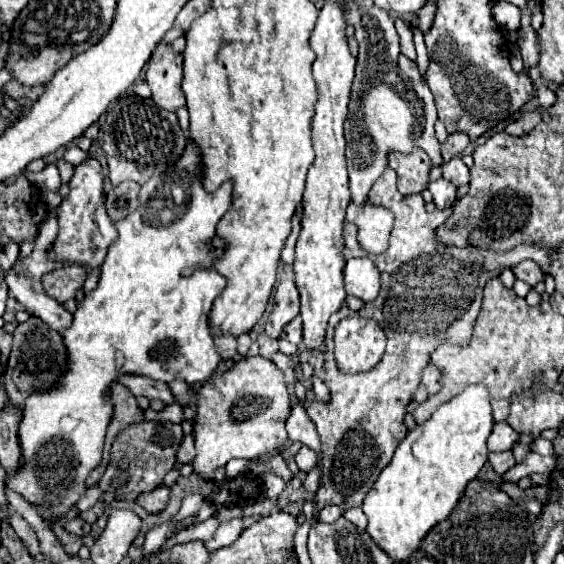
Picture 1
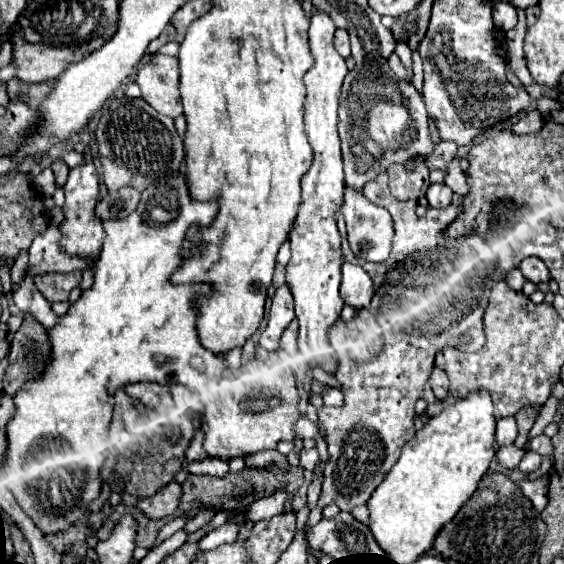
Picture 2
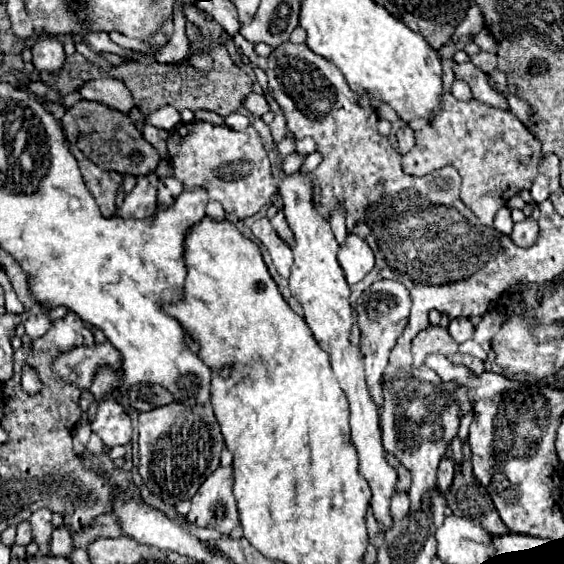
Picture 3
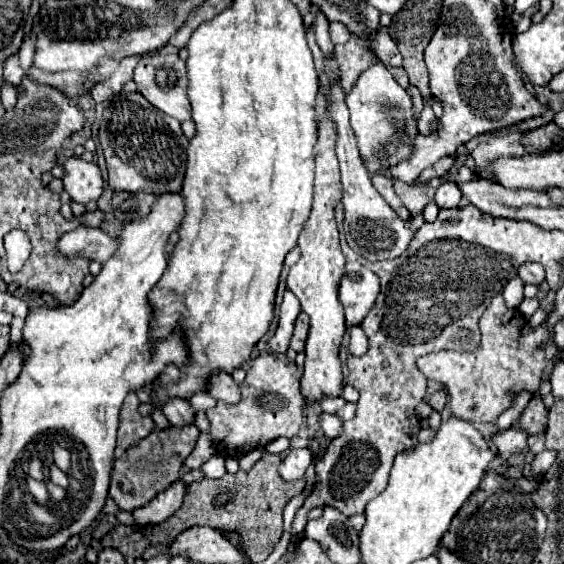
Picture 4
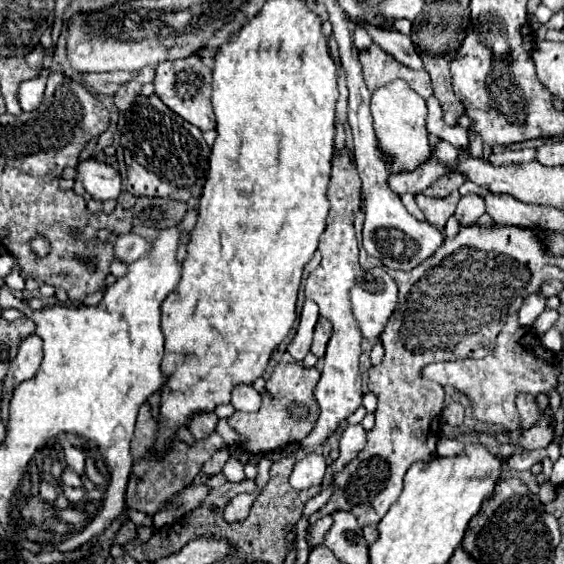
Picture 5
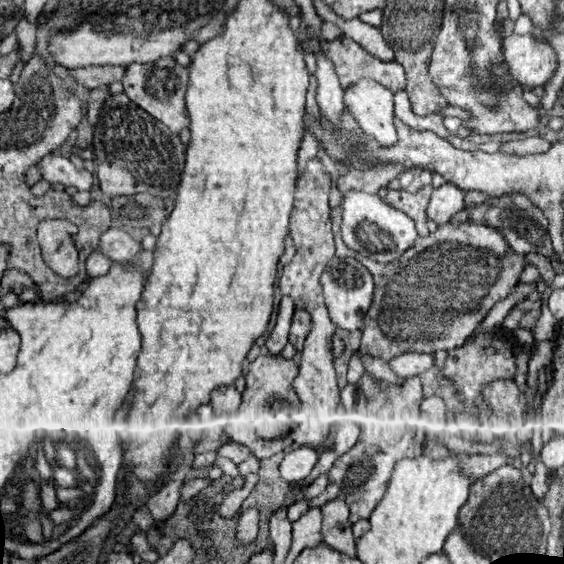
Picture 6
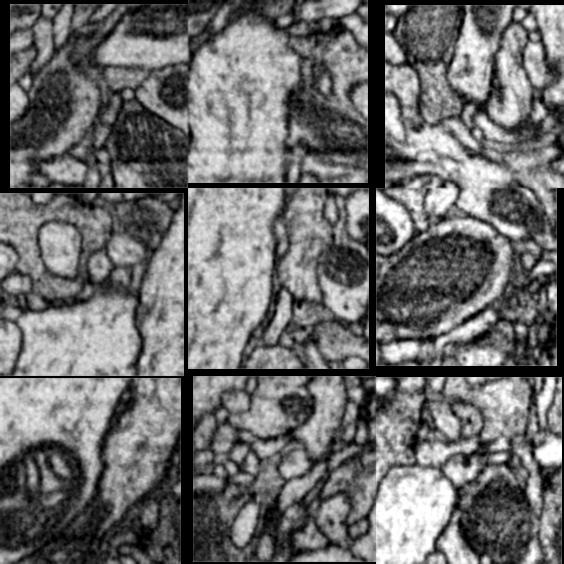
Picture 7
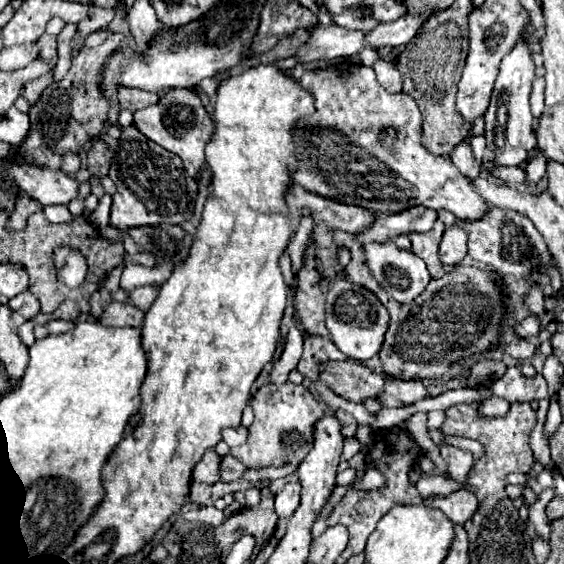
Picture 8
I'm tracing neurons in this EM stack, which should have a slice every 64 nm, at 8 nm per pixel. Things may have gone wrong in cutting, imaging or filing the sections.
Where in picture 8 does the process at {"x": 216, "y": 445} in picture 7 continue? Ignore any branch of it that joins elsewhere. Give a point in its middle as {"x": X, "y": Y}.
{"x": 232, "y": 469}

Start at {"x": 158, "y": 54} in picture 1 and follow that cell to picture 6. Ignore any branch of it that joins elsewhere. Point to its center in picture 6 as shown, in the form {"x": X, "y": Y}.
{"x": 159, "y": 89}

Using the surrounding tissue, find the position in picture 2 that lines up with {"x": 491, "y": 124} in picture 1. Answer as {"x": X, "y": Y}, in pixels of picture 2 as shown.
{"x": 486, "y": 127}

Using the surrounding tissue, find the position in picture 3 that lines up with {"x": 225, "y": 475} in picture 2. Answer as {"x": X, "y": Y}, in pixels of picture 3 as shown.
{"x": 174, "y": 106}

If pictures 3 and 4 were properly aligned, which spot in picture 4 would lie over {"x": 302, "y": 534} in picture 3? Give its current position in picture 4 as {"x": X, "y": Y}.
{"x": 242, "y": 32}

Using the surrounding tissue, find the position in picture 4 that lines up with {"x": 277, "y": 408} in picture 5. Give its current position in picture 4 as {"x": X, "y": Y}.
{"x": 261, "y": 402}

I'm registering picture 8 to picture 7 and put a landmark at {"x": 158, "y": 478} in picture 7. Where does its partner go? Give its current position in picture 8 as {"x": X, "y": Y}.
{"x": 165, "y": 504}

